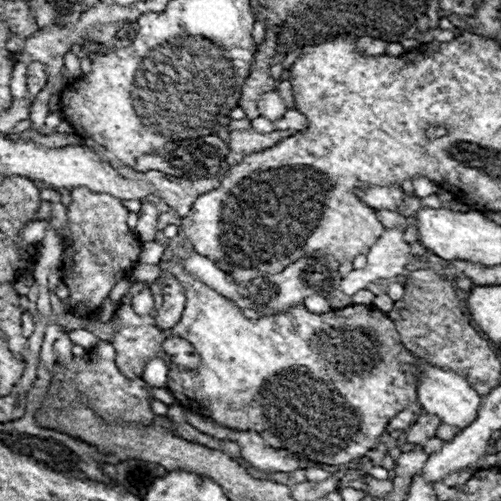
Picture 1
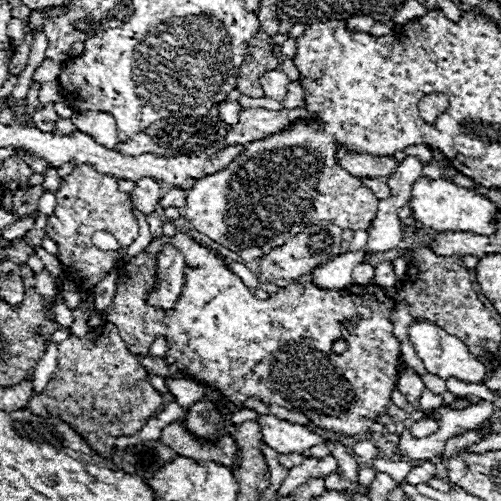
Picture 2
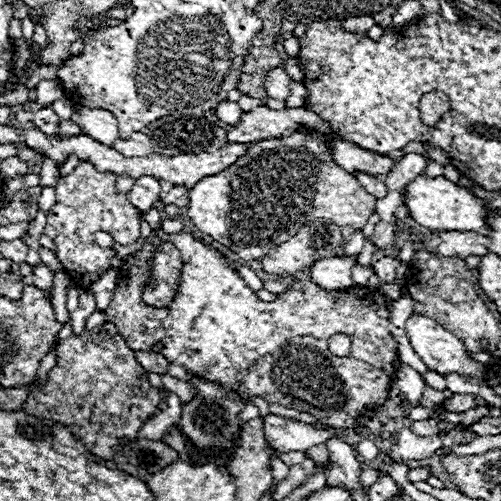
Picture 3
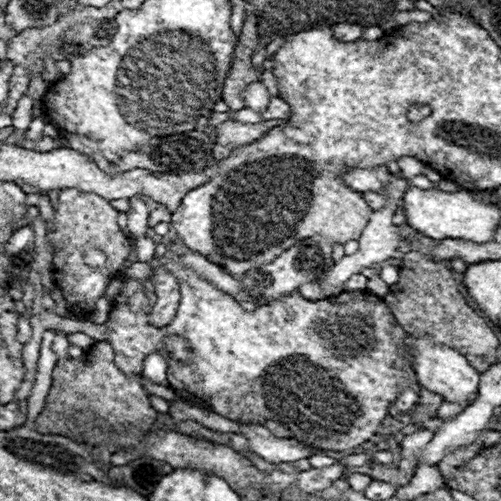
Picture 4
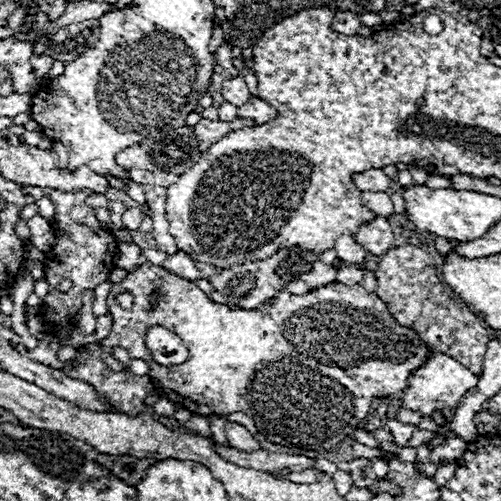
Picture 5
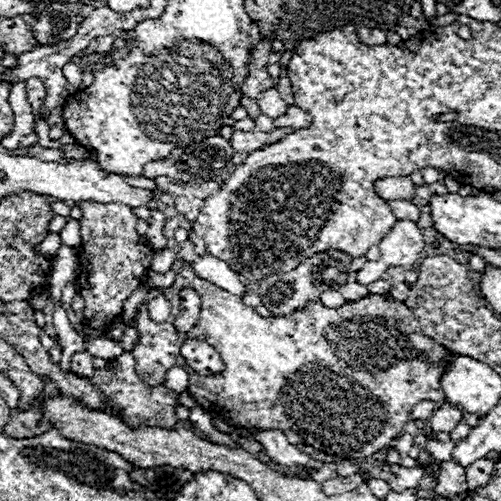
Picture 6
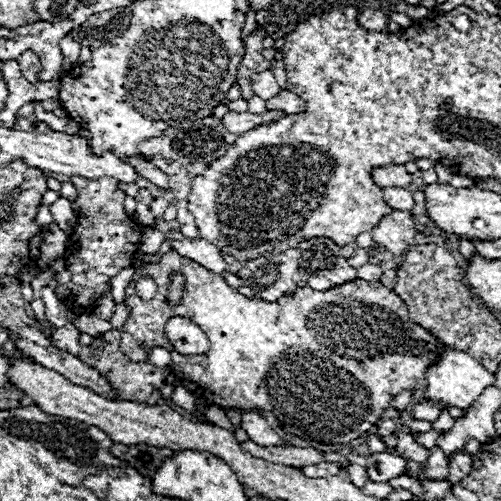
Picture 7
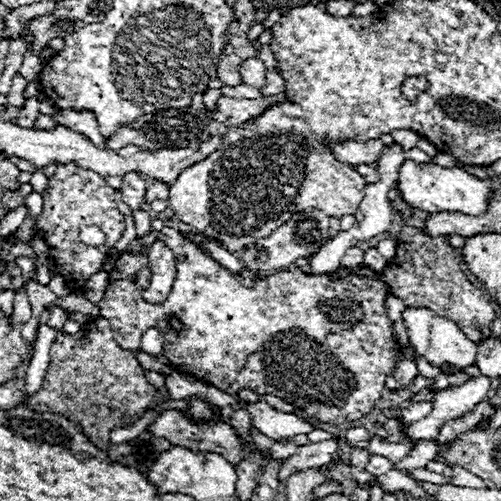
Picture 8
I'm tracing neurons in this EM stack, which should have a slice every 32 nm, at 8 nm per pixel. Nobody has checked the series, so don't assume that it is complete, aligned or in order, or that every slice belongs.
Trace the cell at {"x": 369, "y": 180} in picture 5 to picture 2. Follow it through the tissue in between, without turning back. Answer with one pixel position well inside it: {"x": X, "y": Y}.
{"x": 361, "y": 165}

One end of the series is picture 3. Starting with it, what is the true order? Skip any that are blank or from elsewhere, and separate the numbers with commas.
3, 2, 8, 4, 1, 6, 7, 5

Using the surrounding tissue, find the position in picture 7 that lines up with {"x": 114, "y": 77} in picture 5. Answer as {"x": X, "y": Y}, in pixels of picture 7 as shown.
{"x": 143, "y": 66}

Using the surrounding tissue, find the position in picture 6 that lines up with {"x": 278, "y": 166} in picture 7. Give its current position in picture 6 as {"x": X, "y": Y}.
{"x": 286, "y": 184}

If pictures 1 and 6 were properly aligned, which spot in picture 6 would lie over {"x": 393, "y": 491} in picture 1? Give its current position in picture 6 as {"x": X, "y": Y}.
{"x": 422, "y": 479}

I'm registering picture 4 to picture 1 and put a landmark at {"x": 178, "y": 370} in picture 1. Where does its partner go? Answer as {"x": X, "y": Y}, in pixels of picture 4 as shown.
{"x": 177, "y": 367}

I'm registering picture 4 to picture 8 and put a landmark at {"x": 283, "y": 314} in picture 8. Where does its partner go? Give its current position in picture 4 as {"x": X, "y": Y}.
{"x": 285, "y": 338}

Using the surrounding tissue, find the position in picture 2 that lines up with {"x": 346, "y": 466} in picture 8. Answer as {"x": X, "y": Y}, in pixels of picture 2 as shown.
{"x": 349, "y": 482}

